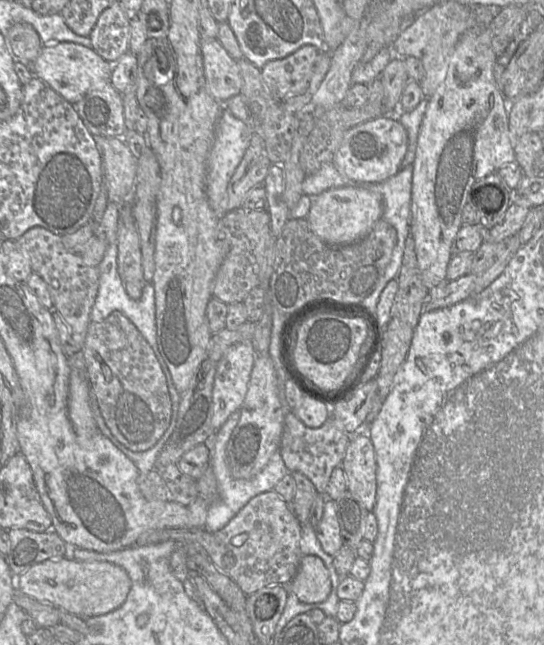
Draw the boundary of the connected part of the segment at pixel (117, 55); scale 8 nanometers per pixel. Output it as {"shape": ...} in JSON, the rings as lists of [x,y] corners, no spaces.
{"shape":[[[116,1],[100,14],[92,29],[89,35],[92,48],[114,65],[129,51],[130,24],[120,1]]]}

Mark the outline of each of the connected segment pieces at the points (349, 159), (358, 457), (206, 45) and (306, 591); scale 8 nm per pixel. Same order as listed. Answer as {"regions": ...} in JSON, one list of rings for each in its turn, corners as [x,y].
{"regions":[[[[383,115],[348,129],[333,164],[345,177],[356,182],[380,183],[394,176],[406,154],[407,130],[399,120]]],[[[369,430],[351,438],[341,467],[347,478],[348,490],[360,498],[368,511],[373,511],[376,503],[377,463]]],[[[216,38],[203,40],[201,51],[206,89],[224,106],[229,98],[241,93],[243,79],[238,63]]],[[[303,555],[289,591],[302,603],[315,604],[325,601],[331,588],[329,571],[323,560],[317,555]]]]}

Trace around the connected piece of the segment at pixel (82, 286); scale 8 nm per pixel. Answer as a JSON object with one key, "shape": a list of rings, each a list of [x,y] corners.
{"shape":[[[42,227],[30,228],[15,241],[28,257],[32,271],[39,274],[46,282],[52,297],[52,311],[58,312],[68,325],[77,353],[81,352],[91,323],[91,309],[98,293],[98,267],[86,265],[80,254],[65,249],[61,236]]]}

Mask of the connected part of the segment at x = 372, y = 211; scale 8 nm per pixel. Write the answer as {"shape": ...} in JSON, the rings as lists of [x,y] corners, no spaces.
{"shape":[[[360,187],[331,188],[309,197],[311,197],[311,207],[305,219],[313,233],[330,246],[348,245],[362,240],[382,218],[384,211],[382,196]]]}

